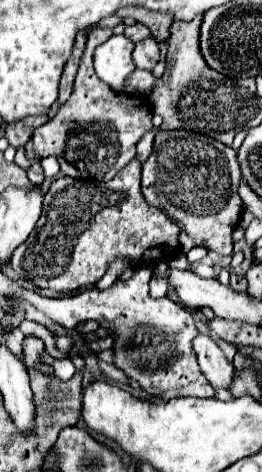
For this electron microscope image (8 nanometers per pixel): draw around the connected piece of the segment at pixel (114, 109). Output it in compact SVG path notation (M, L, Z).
M110 28L88 32L88 42L80 60L72 96L60 106L58 114L48 124L36 128L32 134L36 154L40 158L54 154L60 162L62 172L70 178L100 182L112 180L116 172L120 172L136 156L138 140L154 128L152 106L144 96L116 94L96 76L92 68L92 54L96 46L106 42L112 34L114 32Z

